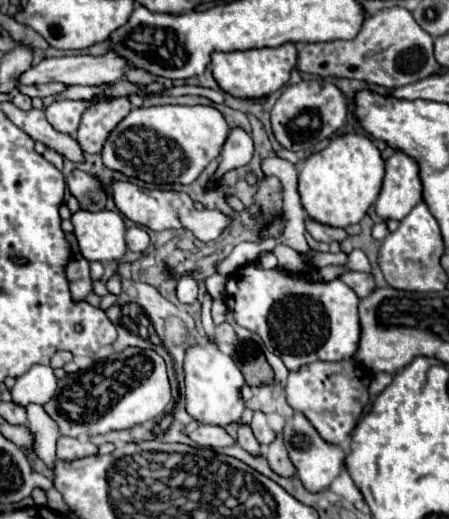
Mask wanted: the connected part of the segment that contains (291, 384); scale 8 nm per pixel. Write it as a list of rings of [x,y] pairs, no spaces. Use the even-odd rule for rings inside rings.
[[[314,362],[298,372],[290,372],[286,398],[294,410],[302,412],[312,422],[326,442],[342,444],[368,402],[368,380],[372,380],[372,374],[354,362]]]

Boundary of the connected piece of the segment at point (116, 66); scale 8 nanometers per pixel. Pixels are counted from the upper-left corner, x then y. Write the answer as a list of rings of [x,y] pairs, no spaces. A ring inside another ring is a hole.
[[[108,52],[104,56],[60,56],[60,58],[44,58],[36,66],[28,68],[24,74],[18,78],[18,86],[24,84],[44,84],[44,82],[60,82],[66,86],[80,84],[80,86],[98,86],[106,82],[116,82],[124,74],[126,60],[116,56],[114,52]]]

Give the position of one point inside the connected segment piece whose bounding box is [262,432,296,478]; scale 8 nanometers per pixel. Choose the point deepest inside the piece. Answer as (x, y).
(275, 453)

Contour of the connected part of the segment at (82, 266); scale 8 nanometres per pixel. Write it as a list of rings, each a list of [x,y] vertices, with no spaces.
[[[70,258],[64,266],[64,274],[70,284],[70,294],[74,302],[84,300],[92,292],[92,278],[90,278],[90,262],[84,258]]]

